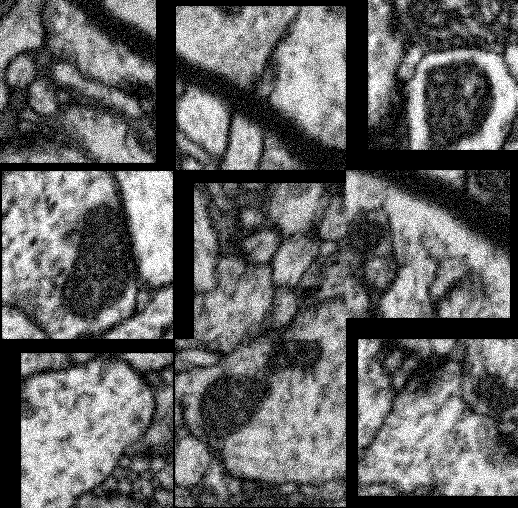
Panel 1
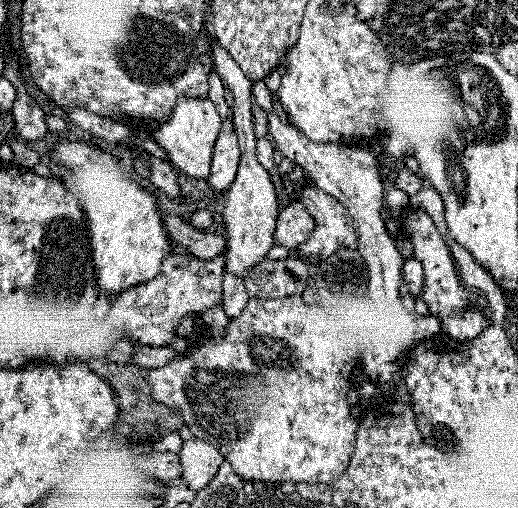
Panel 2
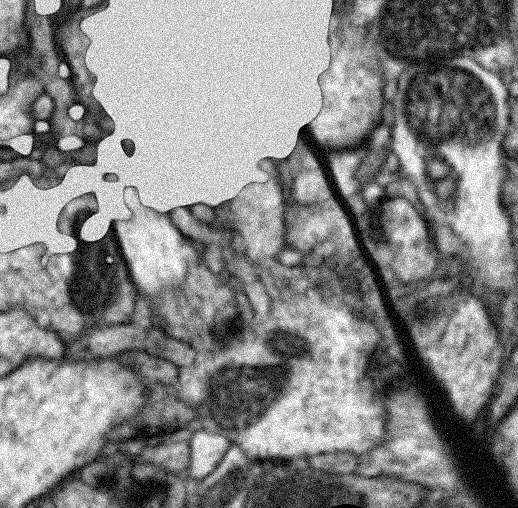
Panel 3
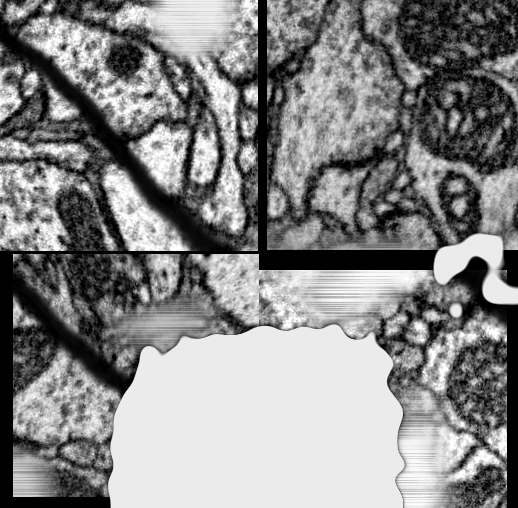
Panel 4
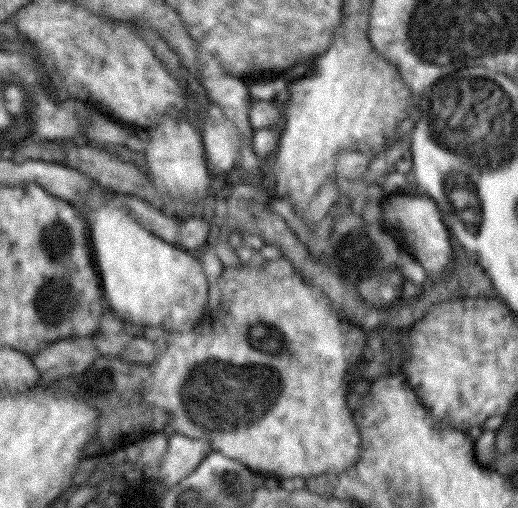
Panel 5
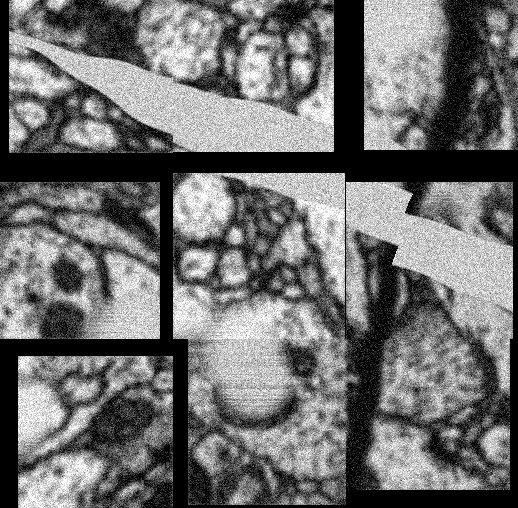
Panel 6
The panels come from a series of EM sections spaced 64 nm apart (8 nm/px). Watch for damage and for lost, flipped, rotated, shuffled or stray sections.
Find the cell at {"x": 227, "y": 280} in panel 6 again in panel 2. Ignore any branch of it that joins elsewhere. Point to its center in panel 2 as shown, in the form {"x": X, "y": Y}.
{"x": 234, "y": 298}

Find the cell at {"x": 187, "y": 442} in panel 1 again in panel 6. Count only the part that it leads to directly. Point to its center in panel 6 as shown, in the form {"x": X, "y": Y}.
{"x": 214, "y": 453}

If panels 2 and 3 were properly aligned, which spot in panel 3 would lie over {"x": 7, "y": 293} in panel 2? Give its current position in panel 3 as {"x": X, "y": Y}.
{"x": 47, "y": 283}

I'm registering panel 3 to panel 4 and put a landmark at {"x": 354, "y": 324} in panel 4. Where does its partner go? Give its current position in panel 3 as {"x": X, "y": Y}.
{"x": 107, "y": 331}

